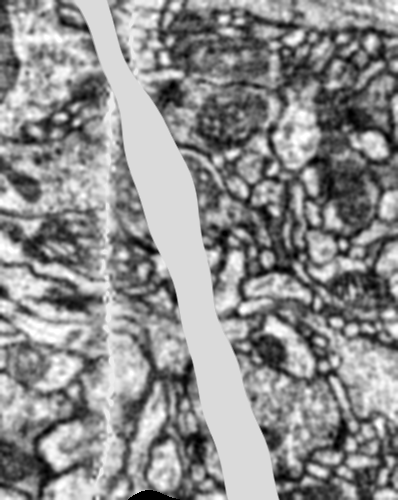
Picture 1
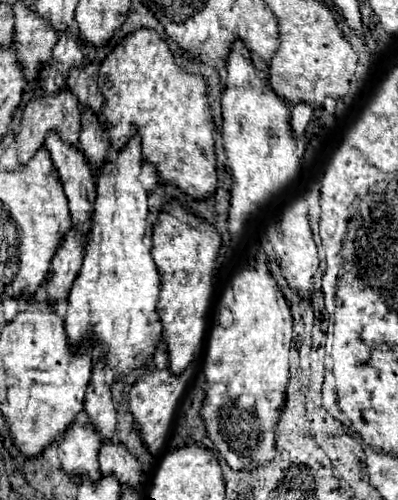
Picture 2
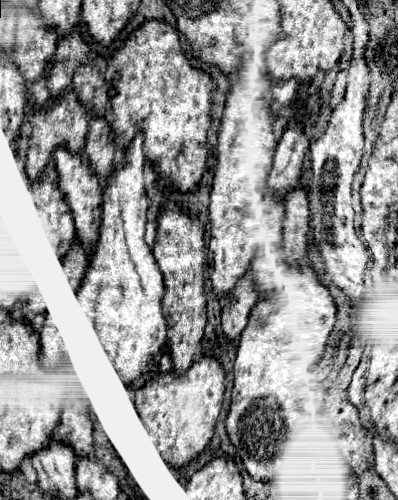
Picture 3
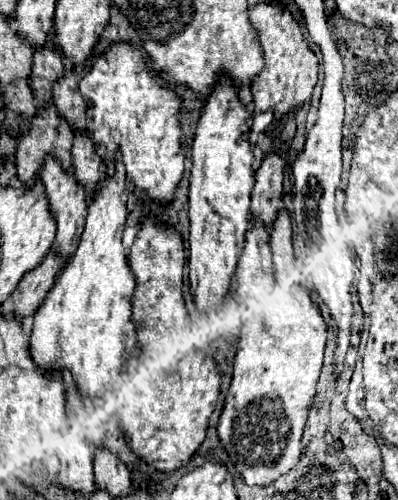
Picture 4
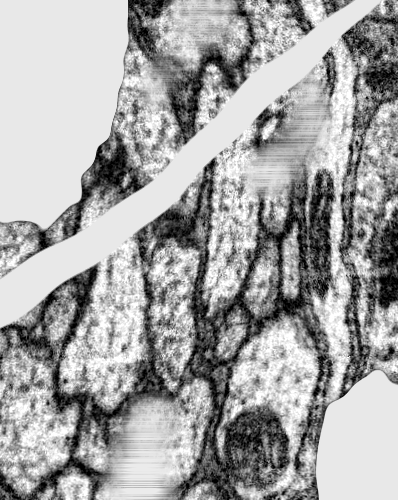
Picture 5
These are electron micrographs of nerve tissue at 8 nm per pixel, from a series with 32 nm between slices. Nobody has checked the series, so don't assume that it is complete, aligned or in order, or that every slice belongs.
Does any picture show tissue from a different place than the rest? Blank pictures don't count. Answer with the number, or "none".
1

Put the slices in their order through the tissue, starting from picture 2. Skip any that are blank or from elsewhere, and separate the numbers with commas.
2, 3, 4, 5

